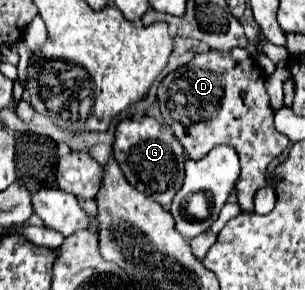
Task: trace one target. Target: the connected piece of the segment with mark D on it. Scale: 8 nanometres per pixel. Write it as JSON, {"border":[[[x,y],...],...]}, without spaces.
{"border":[[[243,48],[209,50],[197,54],[187,66],[167,74],[159,84],[159,106],[165,122],[189,158],[199,160],[211,148],[229,144],[241,160],[237,198],[243,212],[253,212],[255,194],[267,186],[267,168],[289,146],[289,138],[275,130],[275,110],[265,96],[265,72]]]}

